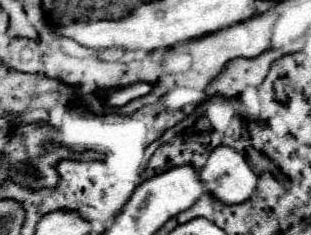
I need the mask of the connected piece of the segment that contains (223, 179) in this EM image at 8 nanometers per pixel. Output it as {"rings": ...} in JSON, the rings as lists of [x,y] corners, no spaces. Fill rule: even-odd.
{"rings":[[[220,145],[220,147],[216,147],[216,149],[210,153],[206,165],[202,167],[202,171],[200,171],[200,181],[206,185],[206,191],[208,191],[216,201],[220,201],[220,203],[224,203],[224,205],[236,205],[236,203],[244,203],[244,201],[250,199],[250,195],[252,195],[254,189],[256,189],[258,177],[254,175],[254,171],[250,169],[250,165],[246,163],[246,159],[244,159],[240,153],[236,153],[232,147]]]}

